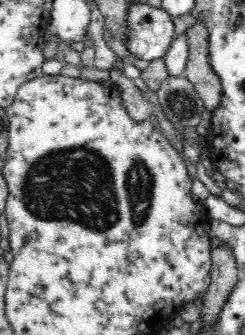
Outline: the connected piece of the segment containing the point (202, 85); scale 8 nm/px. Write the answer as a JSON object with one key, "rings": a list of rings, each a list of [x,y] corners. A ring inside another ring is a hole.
{"rings":[[[194,23],[185,30],[188,45],[188,58],[185,68],[186,79],[192,82],[197,97],[204,102],[208,111],[214,111],[220,104],[220,79],[208,66],[208,33],[201,23]]]}

